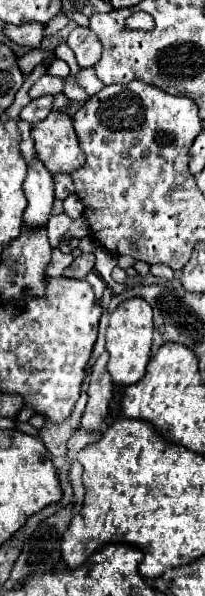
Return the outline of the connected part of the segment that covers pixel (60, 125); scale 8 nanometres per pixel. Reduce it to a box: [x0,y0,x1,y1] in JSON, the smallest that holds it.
[31,112,85,174]

